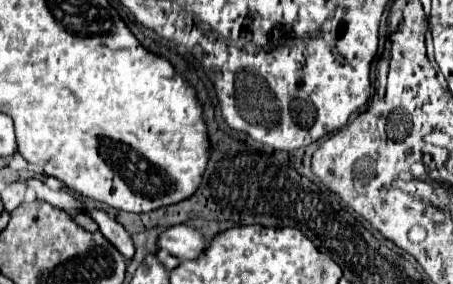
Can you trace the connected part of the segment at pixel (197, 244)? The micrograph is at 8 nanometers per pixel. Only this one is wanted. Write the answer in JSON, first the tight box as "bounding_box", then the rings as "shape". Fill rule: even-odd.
{"bounding_box":[157,225,205,259],"shape":[[[173,225],[167,231],[163,231],[157,239],[157,247],[165,249],[169,255],[177,259],[193,259],[201,255],[201,249],[205,249],[205,237],[187,225]]]}

